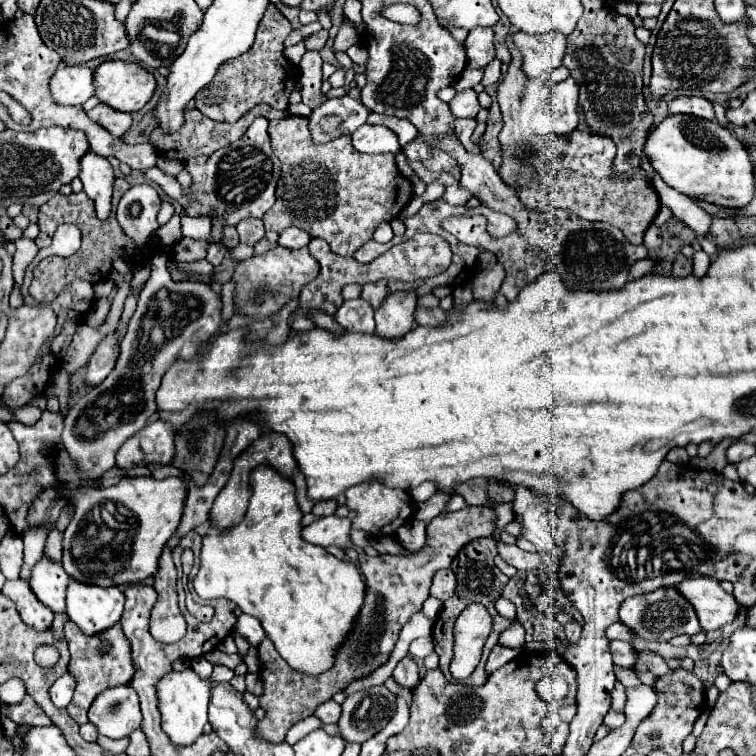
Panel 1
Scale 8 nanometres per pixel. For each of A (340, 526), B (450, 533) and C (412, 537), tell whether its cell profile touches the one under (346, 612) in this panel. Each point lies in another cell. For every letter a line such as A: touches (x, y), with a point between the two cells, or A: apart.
A: touches (310, 541)
B: touches (337, 646)
C: apart

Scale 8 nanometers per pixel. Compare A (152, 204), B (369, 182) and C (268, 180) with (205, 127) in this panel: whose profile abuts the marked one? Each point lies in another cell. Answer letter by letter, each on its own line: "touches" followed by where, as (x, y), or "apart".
A: apart
B: touches (278, 117)
C: touches (231, 142)

